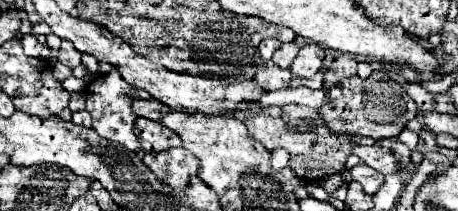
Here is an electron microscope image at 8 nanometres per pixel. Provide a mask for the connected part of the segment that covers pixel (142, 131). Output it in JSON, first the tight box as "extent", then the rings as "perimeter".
{"extent":[135,118,183,152],"perimeter":[[[137,118],[135,132],[137,132],[141,148],[145,152],[161,152],[161,150],[169,150],[175,146],[183,146],[181,138],[177,134],[173,134],[173,130],[161,126],[159,122],[153,122],[149,118]]]}

